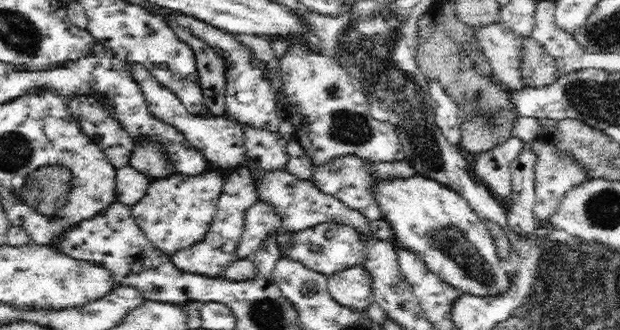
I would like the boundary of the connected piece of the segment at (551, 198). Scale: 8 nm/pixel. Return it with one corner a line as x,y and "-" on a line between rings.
544,137
535,139
528,146
536,154
534,214
537,220
546,224
564,194
589,178
575,161
556,156
555,145

